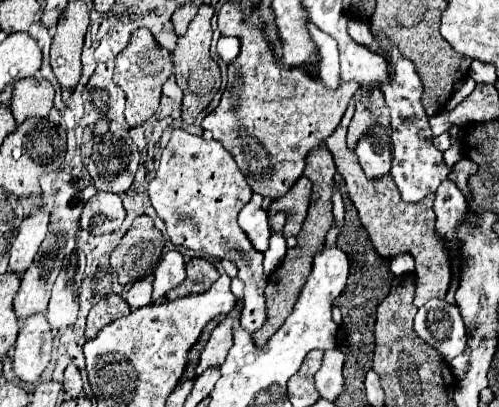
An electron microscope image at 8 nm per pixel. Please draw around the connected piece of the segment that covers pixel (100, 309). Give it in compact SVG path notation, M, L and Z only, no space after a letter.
M109 295L109 297L101 299L101 301L95 303L95 305L91 307L91 311L89 311L85 337L87 337L87 339L97 337L97 333L99 333L105 325L109 325L109 323L113 323L115 319L125 317L125 315L129 315L129 313L131 313L129 305L127 305L119 295Z

